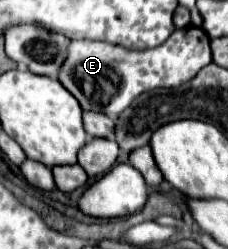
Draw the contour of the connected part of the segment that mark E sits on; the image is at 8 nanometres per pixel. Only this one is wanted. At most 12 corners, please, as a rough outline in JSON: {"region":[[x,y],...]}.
{"region":[[177,29],[131,51],[71,41],[61,85],[115,119],[135,97],[211,63],[209,35]]}

